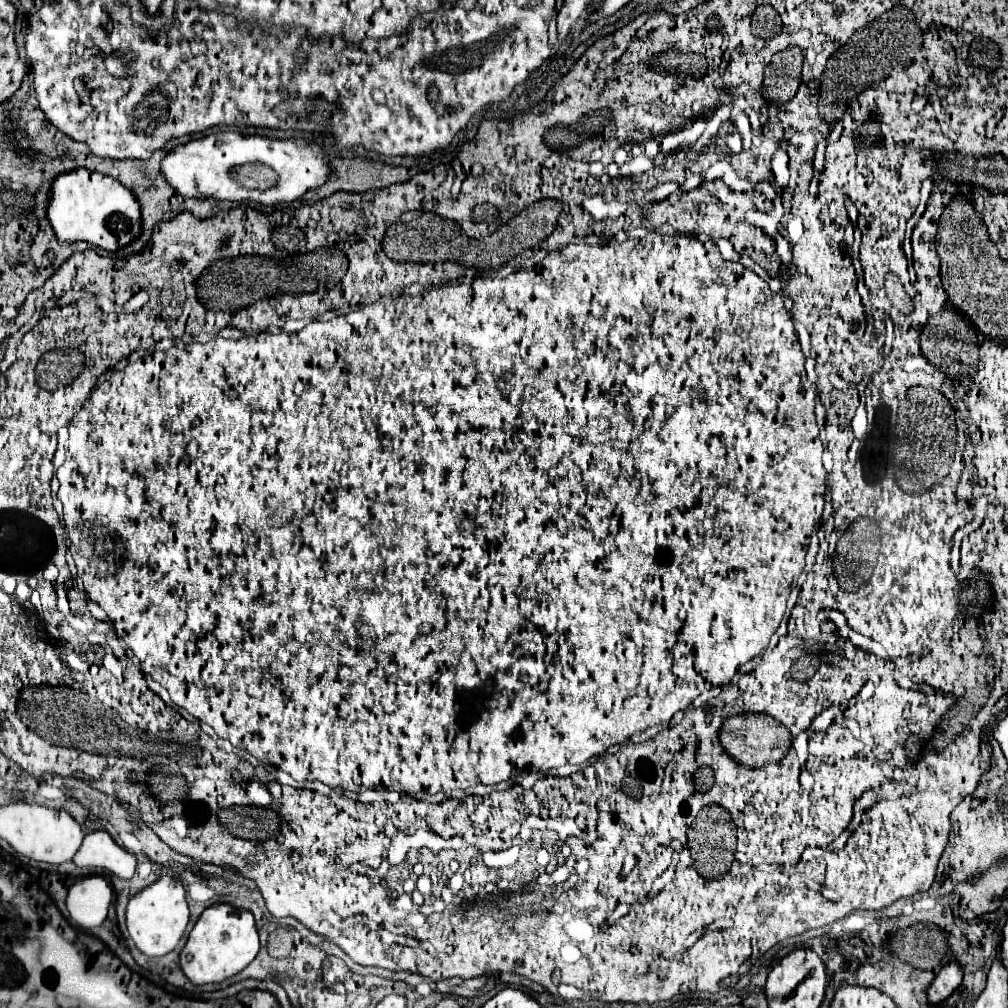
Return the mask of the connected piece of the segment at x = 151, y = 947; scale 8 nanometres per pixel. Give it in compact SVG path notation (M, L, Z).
M159 876L153 884L131 896L127 904L127 928L135 946L147 956L163 956L175 950L189 922L183 884L173 876Z

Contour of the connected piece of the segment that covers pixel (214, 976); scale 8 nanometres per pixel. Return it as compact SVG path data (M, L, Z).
M213 904L195 922L179 954L179 966L193 984L215 984L239 974L259 952L259 936L253 914L237 912L229 904Z

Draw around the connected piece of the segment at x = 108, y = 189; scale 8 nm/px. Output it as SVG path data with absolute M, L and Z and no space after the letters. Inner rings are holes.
M77 168L55 178L47 218L63 242L83 240L109 252L129 246L143 232L141 204L133 192L119 180L87 168Z

